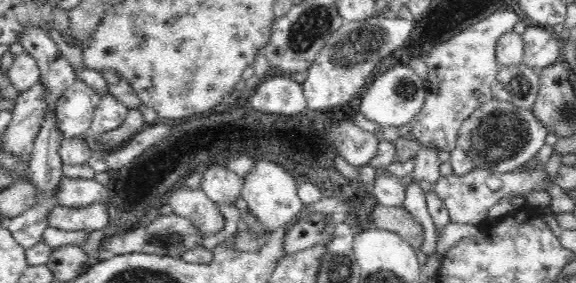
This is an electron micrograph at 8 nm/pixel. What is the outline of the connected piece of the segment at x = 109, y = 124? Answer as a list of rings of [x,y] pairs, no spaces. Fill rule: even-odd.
[[[108,93],[101,96],[90,130],[100,134],[118,129],[127,118],[128,112],[129,109],[122,102],[119,102],[114,95]]]

